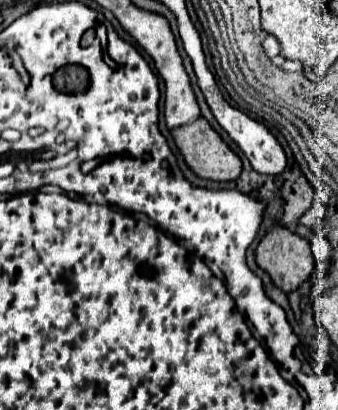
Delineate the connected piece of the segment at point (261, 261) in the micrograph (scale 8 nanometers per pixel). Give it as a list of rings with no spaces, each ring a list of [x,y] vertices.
[[[283,225],[273,227],[273,229],[261,239],[261,243],[257,245],[255,253],[257,253],[257,265],[259,265],[261,269],[265,269],[265,271],[271,275],[273,283],[275,283],[281,291],[285,291],[285,293],[291,293],[291,291],[295,291],[301,283],[309,281],[309,279],[313,277],[315,269],[317,269],[317,259],[315,259],[315,255],[313,255],[311,243],[309,243],[307,239],[299,237],[297,233],[289,231],[289,229],[283,227]]]

